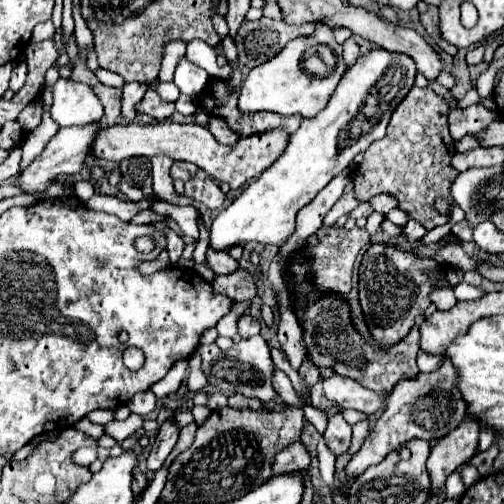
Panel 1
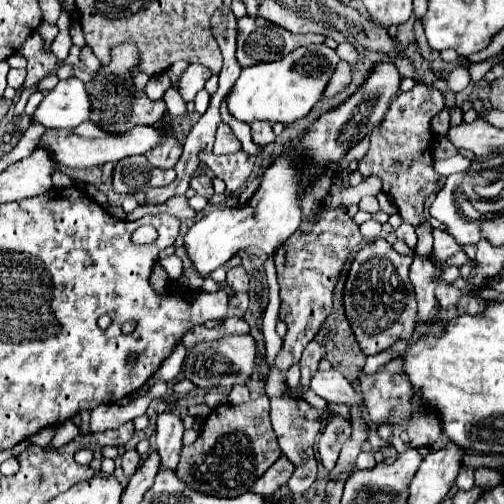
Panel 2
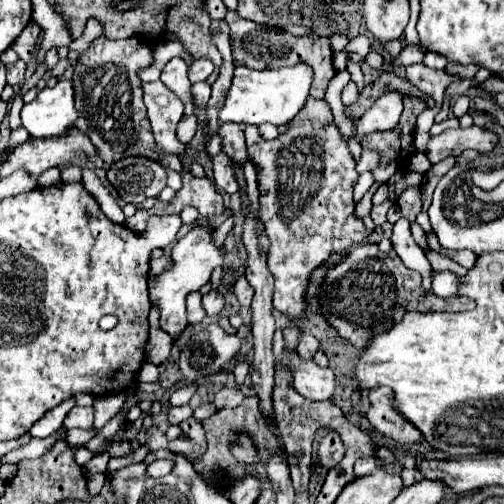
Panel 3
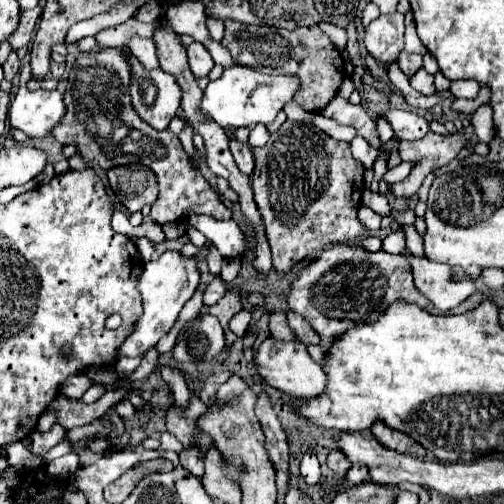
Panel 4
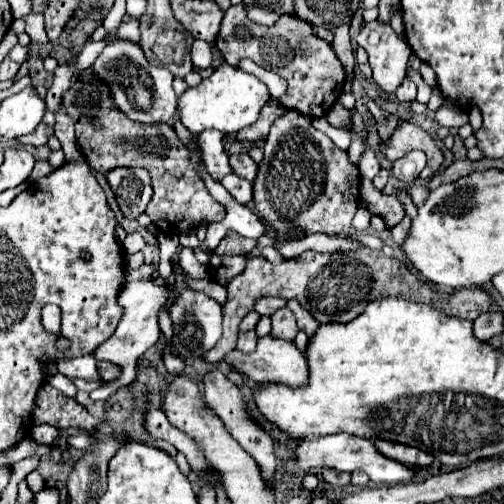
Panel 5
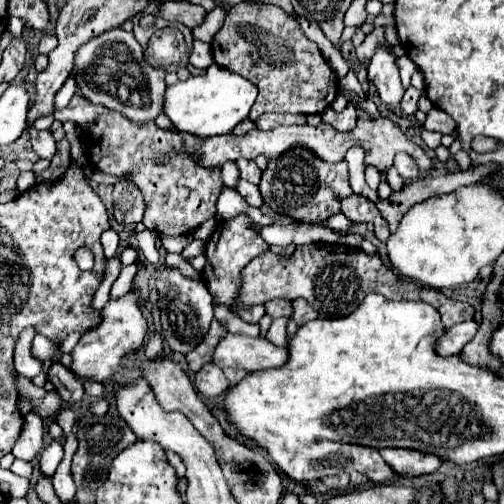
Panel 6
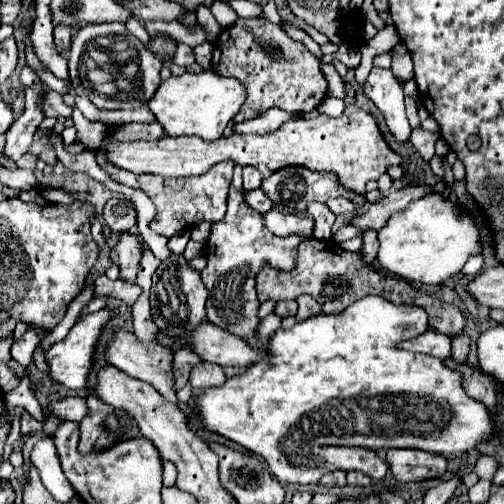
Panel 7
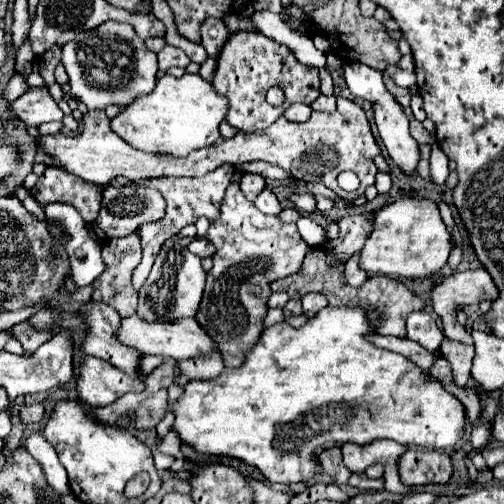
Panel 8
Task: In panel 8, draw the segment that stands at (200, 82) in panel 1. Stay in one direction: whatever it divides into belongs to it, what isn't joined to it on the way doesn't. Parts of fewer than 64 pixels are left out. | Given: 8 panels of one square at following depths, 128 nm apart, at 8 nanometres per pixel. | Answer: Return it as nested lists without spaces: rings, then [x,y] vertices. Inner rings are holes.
[[[164,46],[160,52],[158,52],[158,68],[160,70],[168,70],[172,66],[180,66],[180,68],[186,68],[190,64],[190,58],[184,54],[184,50],[180,48],[174,48],[174,46]]]

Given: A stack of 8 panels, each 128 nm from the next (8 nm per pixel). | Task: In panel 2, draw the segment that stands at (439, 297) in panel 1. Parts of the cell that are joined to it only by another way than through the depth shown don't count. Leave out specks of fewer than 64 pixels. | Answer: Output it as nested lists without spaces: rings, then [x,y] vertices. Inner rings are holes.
[[[416,84],[412,90],[402,92],[388,108],[388,116],[384,116],[384,124],[376,128],[376,132],[370,134],[370,148],[368,154],[360,160],[358,170],[364,178],[370,174],[376,174],[382,178],[384,186],[382,192],[394,200],[398,206],[398,212],[404,222],[412,224],[418,234],[418,246],[414,252],[414,262],[410,266],[410,280],[416,292],[418,302],[418,314],[422,320],[430,320],[438,312],[438,302],[434,298],[434,288],[438,282],[432,282],[440,268],[436,268],[426,256],[432,250],[432,226],[424,218],[424,200],[430,194],[436,194],[442,184],[444,176],[438,176],[432,170],[432,132],[430,132],[430,120],[444,108],[444,98],[436,88],[430,88],[426,84]]]

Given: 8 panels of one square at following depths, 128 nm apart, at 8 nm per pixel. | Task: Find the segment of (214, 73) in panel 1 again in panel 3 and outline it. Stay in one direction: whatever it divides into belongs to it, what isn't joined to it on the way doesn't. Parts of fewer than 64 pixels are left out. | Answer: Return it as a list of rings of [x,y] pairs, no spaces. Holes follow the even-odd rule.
[[[172,58],[162,70],[160,79],[176,96],[184,100],[184,117],[194,114],[194,104],[192,104],[192,92],[190,92],[190,80],[188,80],[188,66],[180,58]]]

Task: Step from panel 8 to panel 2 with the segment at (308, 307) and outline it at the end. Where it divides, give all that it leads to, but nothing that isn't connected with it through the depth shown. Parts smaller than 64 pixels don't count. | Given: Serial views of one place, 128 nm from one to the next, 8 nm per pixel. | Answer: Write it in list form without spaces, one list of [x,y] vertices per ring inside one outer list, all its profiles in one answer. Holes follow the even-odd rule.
[[[310,342],[304,352],[302,352],[302,358],[300,358],[300,374],[302,374],[302,384],[308,388],[310,386],[310,378],[312,374],[318,370],[318,362],[322,358],[322,350],[318,346],[318,342]]]

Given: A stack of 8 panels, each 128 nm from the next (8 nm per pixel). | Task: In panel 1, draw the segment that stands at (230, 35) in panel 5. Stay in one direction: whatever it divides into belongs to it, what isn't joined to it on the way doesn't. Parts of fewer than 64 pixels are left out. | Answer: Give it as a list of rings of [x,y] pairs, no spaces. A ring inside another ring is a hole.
[[[260,18],[254,22],[244,20],[236,36],[238,60],[246,68],[260,66],[276,56],[286,46],[286,42],[298,36],[310,36],[314,28],[314,24],[288,26],[286,22],[278,22],[272,18]]]

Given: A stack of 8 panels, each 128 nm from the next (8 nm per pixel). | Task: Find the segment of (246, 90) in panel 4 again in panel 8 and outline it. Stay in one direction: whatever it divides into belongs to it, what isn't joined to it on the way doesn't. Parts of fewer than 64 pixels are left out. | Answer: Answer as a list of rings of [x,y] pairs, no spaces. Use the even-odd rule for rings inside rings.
[[[164,74],[150,94],[136,98],[112,118],[112,130],[132,148],[142,152],[188,156],[192,150],[210,146],[220,138],[218,124],[224,120],[226,110],[228,100],[216,94],[212,84],[198,74],[184,74],[182,78]]]

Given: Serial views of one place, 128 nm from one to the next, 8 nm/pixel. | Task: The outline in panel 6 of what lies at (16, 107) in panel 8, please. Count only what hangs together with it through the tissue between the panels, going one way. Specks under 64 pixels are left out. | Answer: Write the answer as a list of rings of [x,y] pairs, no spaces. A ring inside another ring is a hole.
[[[80,94],[70,100],[68,108],[56,110],[54,118],[72,120],[84,130],[86,148],[90,154],[88,158],[96,168],[118,178],[130,176],[130,180],[140,188],[148,204],[148,210],[142,220],[146,228],[152,228],[160,236],[190,234],[204,220],[216,216],[216,200],[224,190],[220,168],[206,170],[188,160],[188,156],[178,154],[178,150],[182,148],[182,138],[178,132],[162,130],[154,122],[134,124],[122,114],[110,112],[104,106],[90,104]],[[164,152],[170,154],[170,162],[158,164],[154,158]]]

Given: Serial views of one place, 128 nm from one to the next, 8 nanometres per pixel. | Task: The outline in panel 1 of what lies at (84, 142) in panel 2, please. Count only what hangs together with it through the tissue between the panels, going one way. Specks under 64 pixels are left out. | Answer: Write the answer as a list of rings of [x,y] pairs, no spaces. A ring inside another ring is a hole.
[[[154,122],[154,124],[112,124],[112,126],[102,126],[96,140],[92,142],[90,148],[90,158],[102,158],[110,162],[120,162],[124,158],[132,156],[170,156],[172,160],[184,160],[192,162],[198,168],[202,168],[210,178],[216,182],[228,182],[232,190],[244,186],[252,178],[260,176],[286,148],[288,144],[288,134],[278,128],[272,132],[264,134],[254,134],[248,138],[240,138],[234,146],[222,146],[218,144],[208,128],[198,126],[198,124],[174,124],[174,122]]]

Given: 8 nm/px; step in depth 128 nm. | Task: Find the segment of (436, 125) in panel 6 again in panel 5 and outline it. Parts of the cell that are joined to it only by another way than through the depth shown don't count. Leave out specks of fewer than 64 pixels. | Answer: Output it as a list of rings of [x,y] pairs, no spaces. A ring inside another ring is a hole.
[[[440,106],[436,110],[436,122],[444,128],[460,128],[462,124],[468,124],[468,114],[458,112],[458,110],[450,110],[446,106]]]

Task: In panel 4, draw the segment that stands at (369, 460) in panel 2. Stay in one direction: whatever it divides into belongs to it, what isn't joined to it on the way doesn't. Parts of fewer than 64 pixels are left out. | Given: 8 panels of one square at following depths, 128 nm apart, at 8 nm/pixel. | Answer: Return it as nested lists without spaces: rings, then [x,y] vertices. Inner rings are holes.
[[[352,464],[352,468],[348,470],[346,474],[346,480],[352,482],[352,484],[362,484],[366,482],[370,476],[368,476],[368,468],[364,468],[362,464]]]

